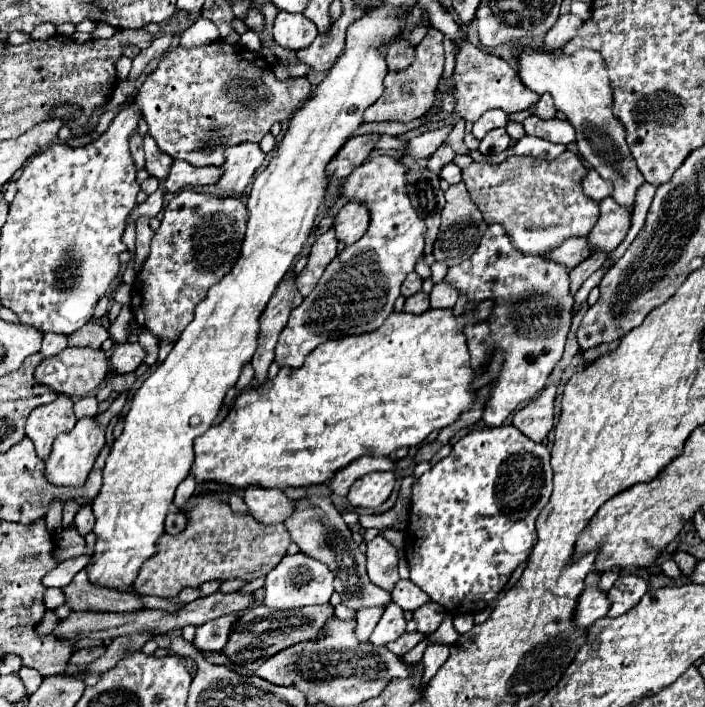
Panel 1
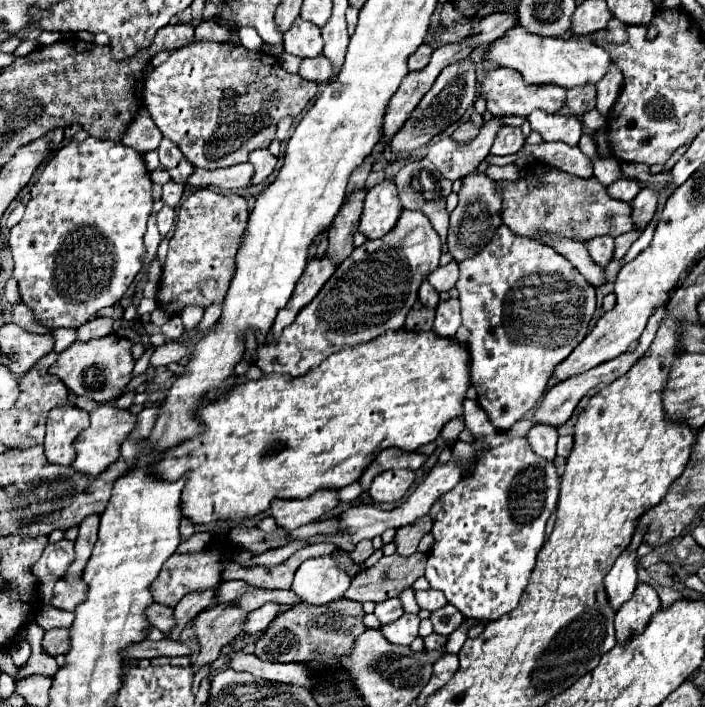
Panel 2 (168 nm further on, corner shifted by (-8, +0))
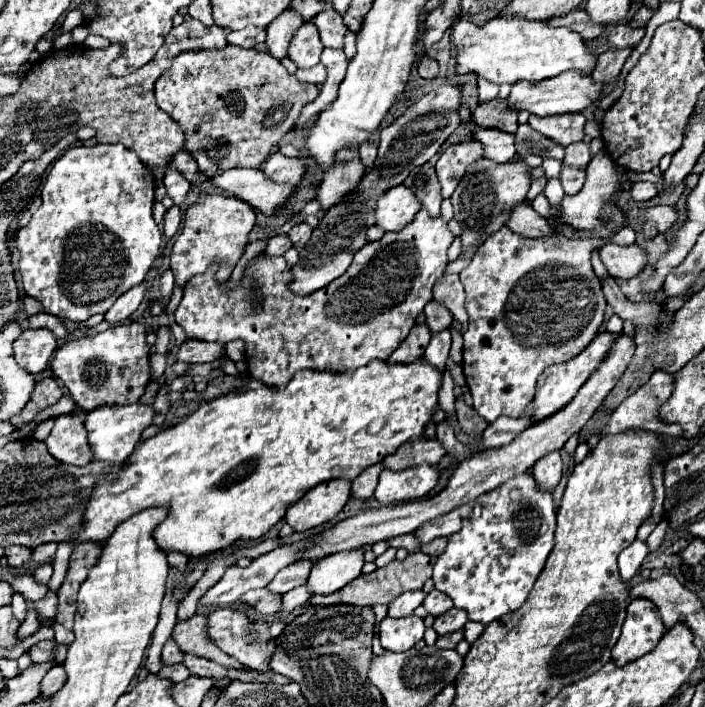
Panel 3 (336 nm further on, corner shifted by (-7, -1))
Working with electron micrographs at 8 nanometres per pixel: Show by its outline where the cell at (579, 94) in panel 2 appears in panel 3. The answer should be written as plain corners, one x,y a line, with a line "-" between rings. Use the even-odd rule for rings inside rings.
608,49
606,53
600,55
596,71
594,71
594,83
602,83
604,91
610,89
612,81
618,77
624,61
628,59
628,55
632,53
632,49

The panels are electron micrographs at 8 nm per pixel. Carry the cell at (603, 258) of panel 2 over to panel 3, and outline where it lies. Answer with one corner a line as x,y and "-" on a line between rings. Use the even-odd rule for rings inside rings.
606,243
600,249
600,259
612,277
622,277
622,279
634,277
646,265
646,253
636,243
630,247

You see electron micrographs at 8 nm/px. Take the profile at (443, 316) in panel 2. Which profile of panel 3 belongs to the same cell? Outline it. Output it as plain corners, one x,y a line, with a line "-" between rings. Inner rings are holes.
440,331
440,333
434,333
428,347
426,347
426,353
424,353
424,359
432,365
436,365
438,369
444,369
444,361
450,353
450,331

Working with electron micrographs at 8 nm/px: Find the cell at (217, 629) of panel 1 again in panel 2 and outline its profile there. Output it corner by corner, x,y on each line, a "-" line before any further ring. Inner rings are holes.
267,602
265,606
261,606
261,608
257,608
255,612
249,614
247,622
243,624
243,632
245,632
245,634
255,634
255,632
259,632
259,630
265,630
265,628
269,626
269,622
271,622
281,610
283,610
281,604
277,604
277,602

